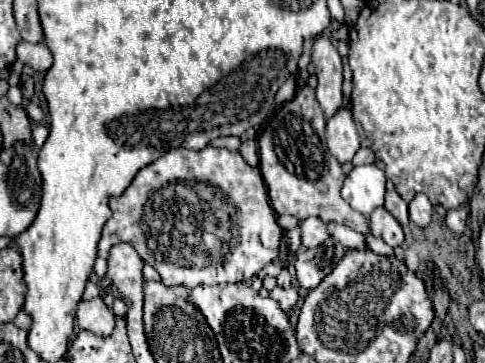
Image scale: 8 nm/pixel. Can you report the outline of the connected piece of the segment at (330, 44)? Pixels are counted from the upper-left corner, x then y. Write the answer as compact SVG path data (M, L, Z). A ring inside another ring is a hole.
M317 36L313 40L313 64L317 68L317 100L327 118L341 108L341 84L343 62L335 42L329 36Z

